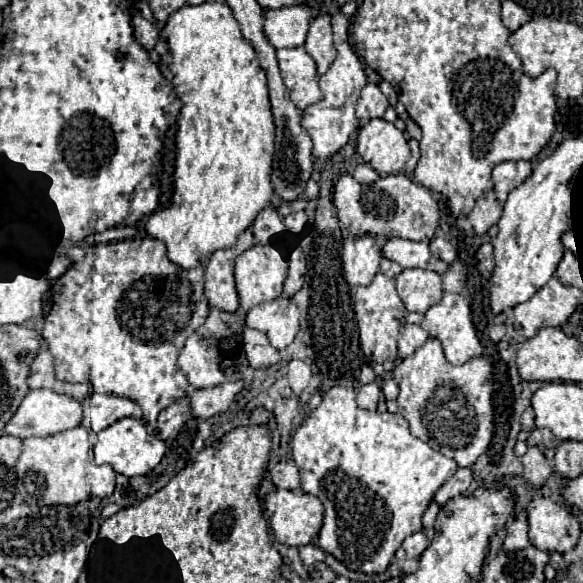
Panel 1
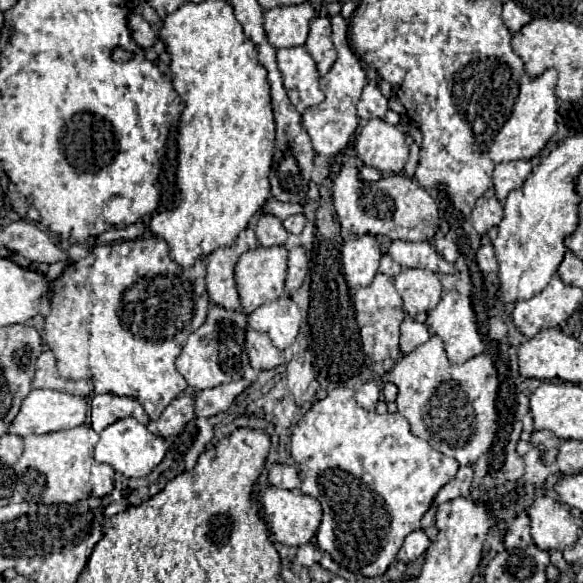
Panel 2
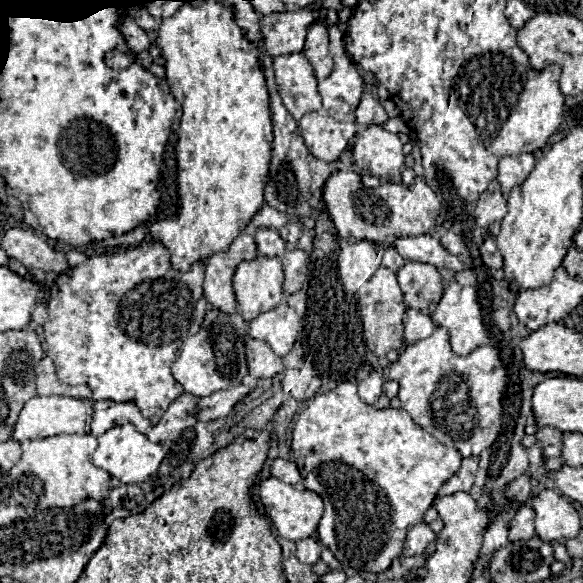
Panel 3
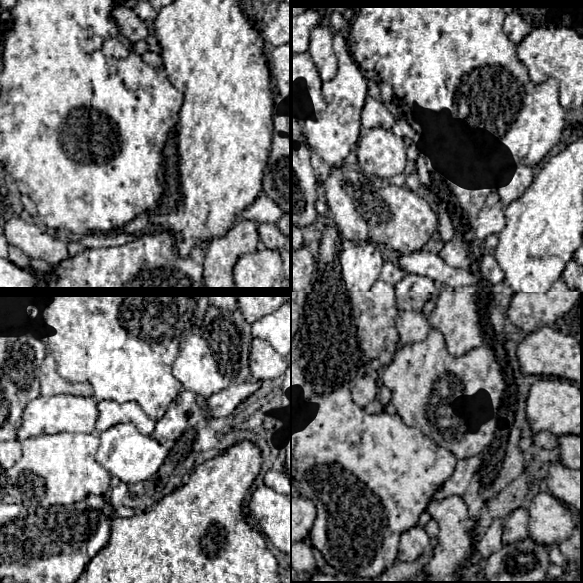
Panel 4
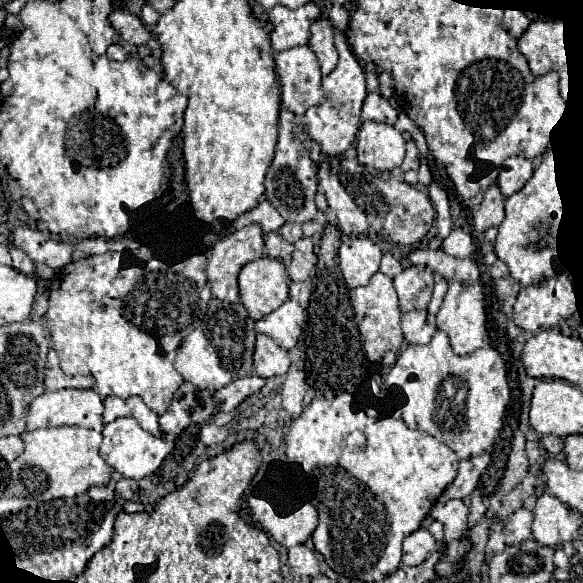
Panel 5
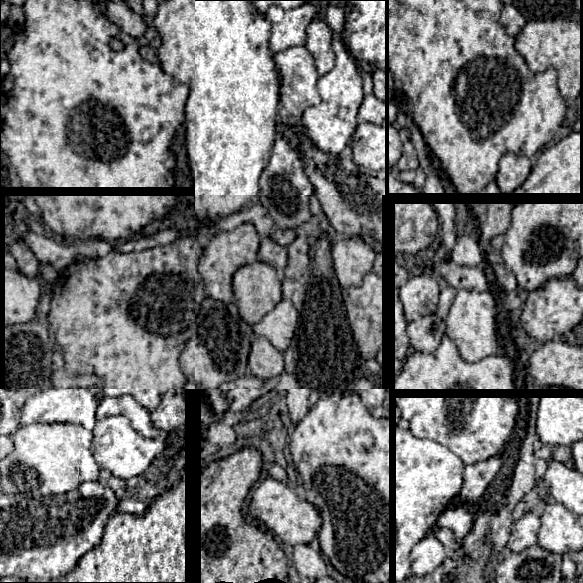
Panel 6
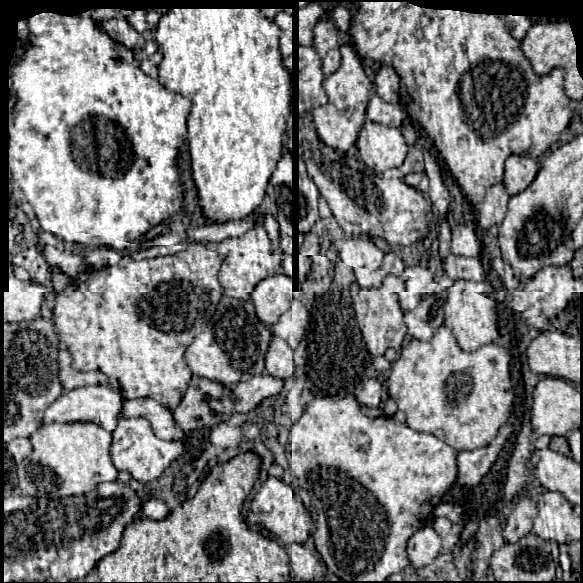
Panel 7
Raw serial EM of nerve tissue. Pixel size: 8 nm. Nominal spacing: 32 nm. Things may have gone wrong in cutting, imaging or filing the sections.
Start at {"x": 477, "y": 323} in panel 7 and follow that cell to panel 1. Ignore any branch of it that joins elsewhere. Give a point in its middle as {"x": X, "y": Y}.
{"x": 451, "y": 321}

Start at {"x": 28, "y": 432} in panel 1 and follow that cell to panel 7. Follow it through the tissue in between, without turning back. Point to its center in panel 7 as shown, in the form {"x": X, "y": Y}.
{"x": 102, "y": 404}

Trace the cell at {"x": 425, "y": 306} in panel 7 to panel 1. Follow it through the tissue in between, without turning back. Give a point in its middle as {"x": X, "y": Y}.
{"x": 412, "y": 336}

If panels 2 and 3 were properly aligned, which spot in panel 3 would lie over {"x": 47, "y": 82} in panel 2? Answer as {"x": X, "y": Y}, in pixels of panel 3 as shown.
{"x": 44, "y": 88}

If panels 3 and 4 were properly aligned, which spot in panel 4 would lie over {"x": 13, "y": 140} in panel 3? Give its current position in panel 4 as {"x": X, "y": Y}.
{"x": 13, "y": 129}

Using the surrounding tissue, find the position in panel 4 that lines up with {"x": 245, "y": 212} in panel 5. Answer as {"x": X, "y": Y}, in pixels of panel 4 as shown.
{"x": 242, "y": 207}

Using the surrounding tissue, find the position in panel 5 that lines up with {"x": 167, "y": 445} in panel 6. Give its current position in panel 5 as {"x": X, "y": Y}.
{"x": 177, "y": 447}

